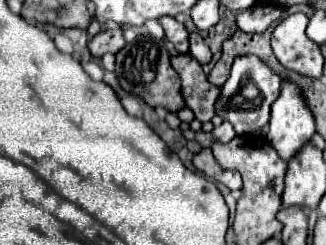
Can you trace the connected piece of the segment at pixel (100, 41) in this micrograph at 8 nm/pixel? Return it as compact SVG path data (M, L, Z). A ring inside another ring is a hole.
M119 26L107 28L103 32L99 32L91 42L89 42L89 50L93 56L103 56L105 52L113 52L117 54L121 48L125 46L125 38L123 38L123 30Z

